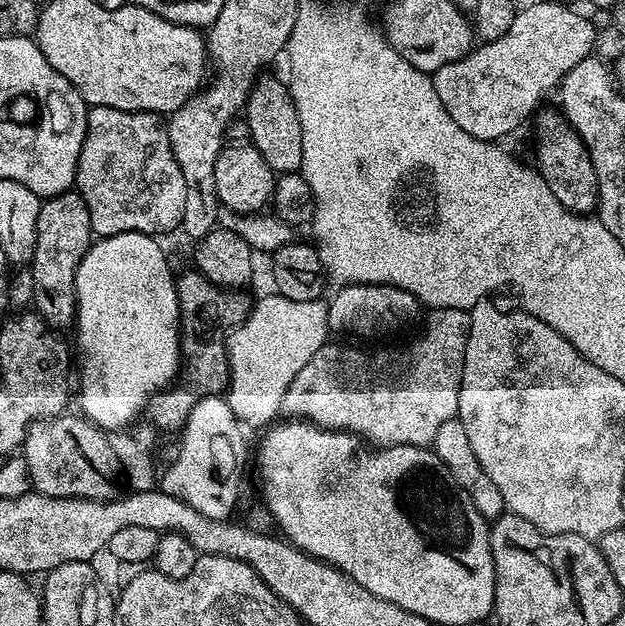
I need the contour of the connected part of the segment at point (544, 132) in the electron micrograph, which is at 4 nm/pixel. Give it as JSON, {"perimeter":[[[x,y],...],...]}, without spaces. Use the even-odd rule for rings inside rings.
{"perimeter":[[[539,110],[533,116],[533,121],[534,135],[539,143],[536,170],[544,177],[548,189],[552,189],[552,197],[556,197],[556,201],[560,201],[564,209],[575,211],[578,215],[590,215],[598,206],[598,182],[590,150],[571,129],[561,110]]]}

